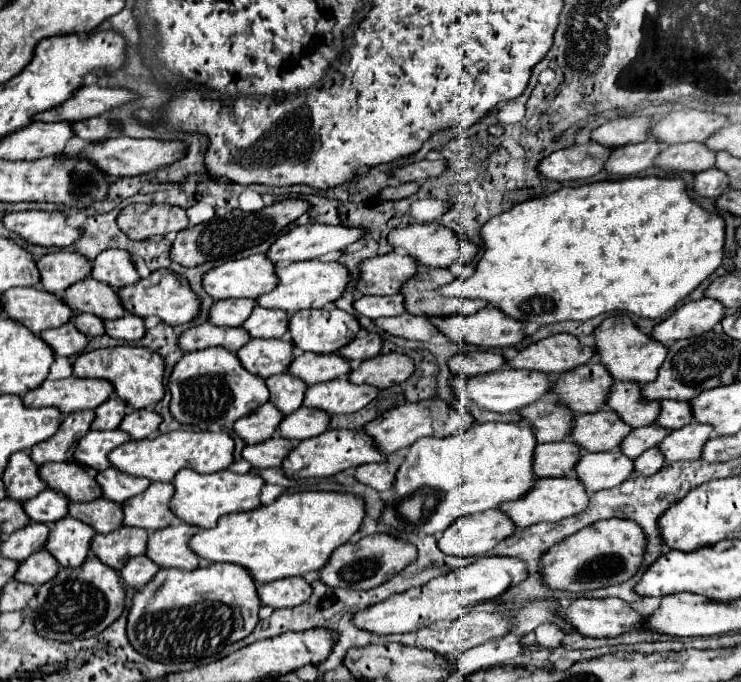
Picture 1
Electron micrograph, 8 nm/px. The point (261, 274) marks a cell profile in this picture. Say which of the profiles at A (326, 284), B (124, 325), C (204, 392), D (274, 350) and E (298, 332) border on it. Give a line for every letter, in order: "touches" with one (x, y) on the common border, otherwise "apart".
A: touches (274, 286)
B: apart
C: apart
D: apart
E: apart

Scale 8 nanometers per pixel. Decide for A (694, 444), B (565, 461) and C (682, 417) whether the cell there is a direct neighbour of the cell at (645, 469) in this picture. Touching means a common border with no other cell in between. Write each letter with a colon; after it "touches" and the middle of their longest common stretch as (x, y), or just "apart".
A: touches (661, 453)
B: apart
C: apart

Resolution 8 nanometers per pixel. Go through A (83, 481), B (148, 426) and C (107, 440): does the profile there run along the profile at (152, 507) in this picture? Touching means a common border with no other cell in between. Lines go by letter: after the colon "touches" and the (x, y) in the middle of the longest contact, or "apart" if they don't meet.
A: apart
B: apart
C: apart

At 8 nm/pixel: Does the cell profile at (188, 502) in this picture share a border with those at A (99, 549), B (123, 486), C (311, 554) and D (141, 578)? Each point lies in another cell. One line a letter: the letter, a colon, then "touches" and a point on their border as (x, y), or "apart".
A: apart
B: apart
C: touches (228, 514)
D: apart

